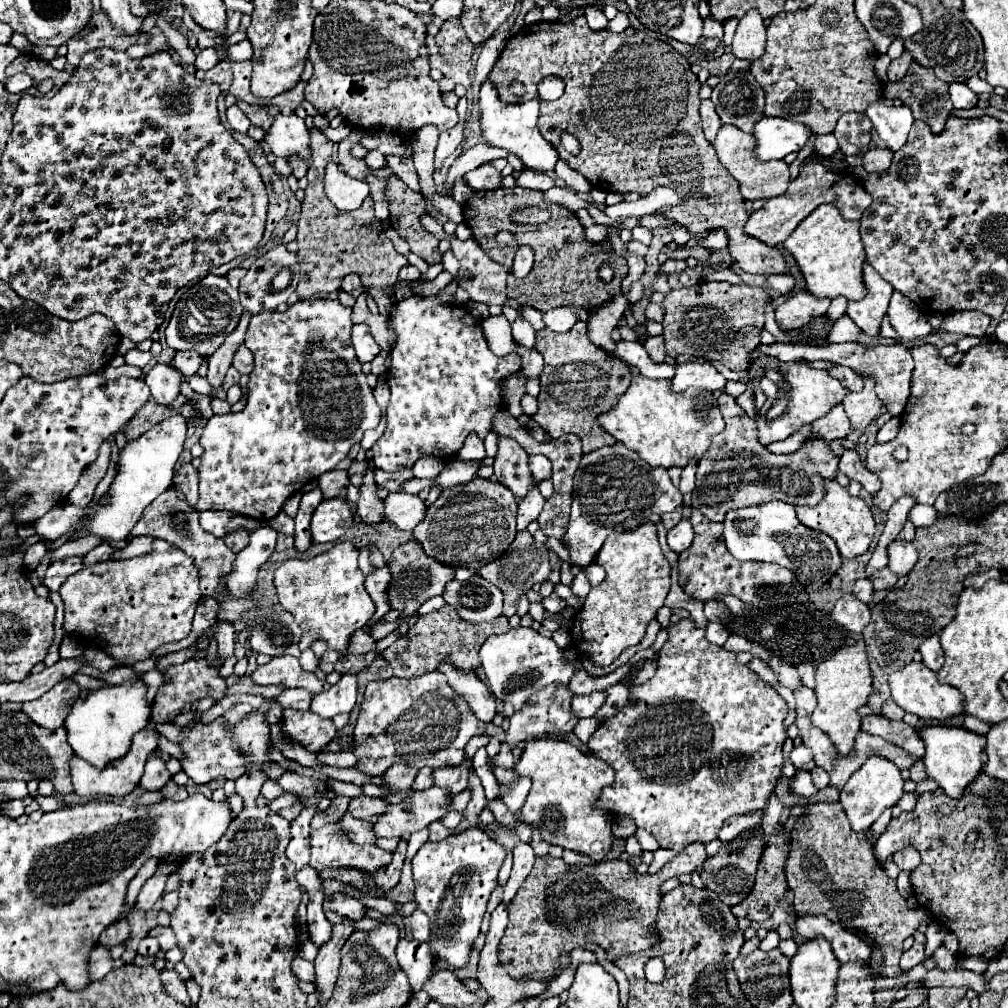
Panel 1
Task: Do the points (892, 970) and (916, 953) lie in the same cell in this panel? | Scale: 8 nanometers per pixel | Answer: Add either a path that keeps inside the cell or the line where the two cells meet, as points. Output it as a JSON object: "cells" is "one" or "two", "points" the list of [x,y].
{"cells":"two","points":[[903,951],[903,954],[899,959],[900,968],[903,968],[906,971],[907,969],[911,969],[922,963]]}

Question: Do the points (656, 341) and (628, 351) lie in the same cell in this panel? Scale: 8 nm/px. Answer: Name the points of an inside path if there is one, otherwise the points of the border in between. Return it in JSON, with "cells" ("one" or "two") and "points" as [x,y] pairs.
{"cells":"two","points":[[643,343],[644,348],[646,348],[648,354],[650,355],[650,358],[654,362],[665,362]]}

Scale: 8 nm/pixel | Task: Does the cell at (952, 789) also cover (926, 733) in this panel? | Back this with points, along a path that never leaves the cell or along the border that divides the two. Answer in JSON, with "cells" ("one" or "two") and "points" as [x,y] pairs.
{"cells":"one","points":[[943,761]]}

